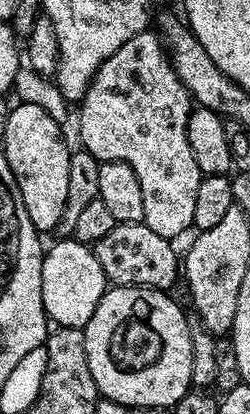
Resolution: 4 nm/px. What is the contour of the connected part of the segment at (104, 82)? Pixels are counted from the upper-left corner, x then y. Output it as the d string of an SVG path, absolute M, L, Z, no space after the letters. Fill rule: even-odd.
M154 32L132 36L124 48L116 48L116 52L112 52L112 56L100 64L96 76L90 81L88 92L77 107L81 149L87 150L99 163L123 162L132 168L132 172L136 172L136 180L140 180L140 192L144 195L142 221L152 228L152 232L171 240L178 240L186 229L193 227L196 192L204 177L192 156L192 147L188 145L191 109L190 93L184 84L180 84L167 49L161 37Z

